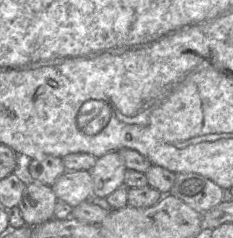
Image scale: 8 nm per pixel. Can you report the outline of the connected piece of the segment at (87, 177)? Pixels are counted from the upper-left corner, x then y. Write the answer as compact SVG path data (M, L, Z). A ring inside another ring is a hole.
M66 170L53 184L52 190L58 200L62 200L75 208L94 196L94 183L89 171Z

